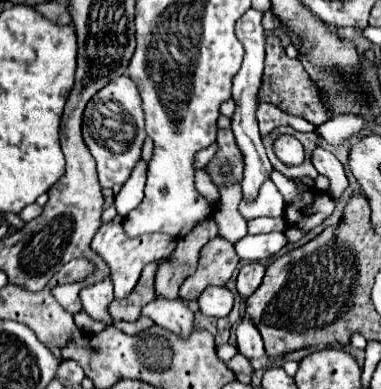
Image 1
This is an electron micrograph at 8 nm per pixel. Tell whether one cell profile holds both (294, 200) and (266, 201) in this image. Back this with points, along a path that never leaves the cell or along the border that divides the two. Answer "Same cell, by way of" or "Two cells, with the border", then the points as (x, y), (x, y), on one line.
Two cells, with the border (270, 179), (285, 199), (284, 217)

